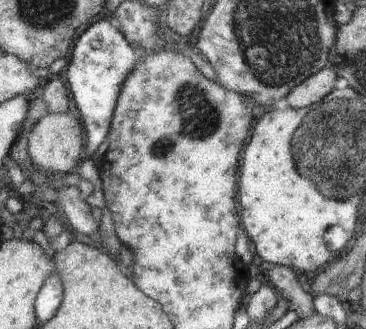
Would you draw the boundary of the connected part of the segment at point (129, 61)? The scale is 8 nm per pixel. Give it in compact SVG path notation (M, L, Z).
M106 19L93 22L78 38L64 78L68 80L70 92L82 116L80 121L85 132L84 155L94 158L104 149L121 88L139 60L138 52L124 38L123 33Z

